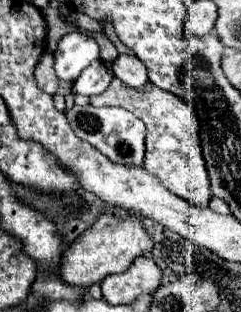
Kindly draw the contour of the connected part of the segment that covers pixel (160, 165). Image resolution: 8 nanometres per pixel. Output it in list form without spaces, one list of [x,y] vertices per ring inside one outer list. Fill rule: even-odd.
[[[117,77],[111,81],[111,85],[89,99],[91,105],[103,107],[103,105],[115,105],[131,111],[137,115],[145,127],[147,127],[147,153],[145,153],[145,169],[153,173],[161,181],[163,187],[167,187],[177,197],[189,201],[189,205],[195,207],[207,207],[211,201],[211,185],[209,175],[205,167],[205,159],[201,153],[201,141],[199,141],[199,120],[189,105],[163,89],[157,89],[153,83],[145,83],[145,87],[139,91],[135,87],[129,87],[121,83]]]

